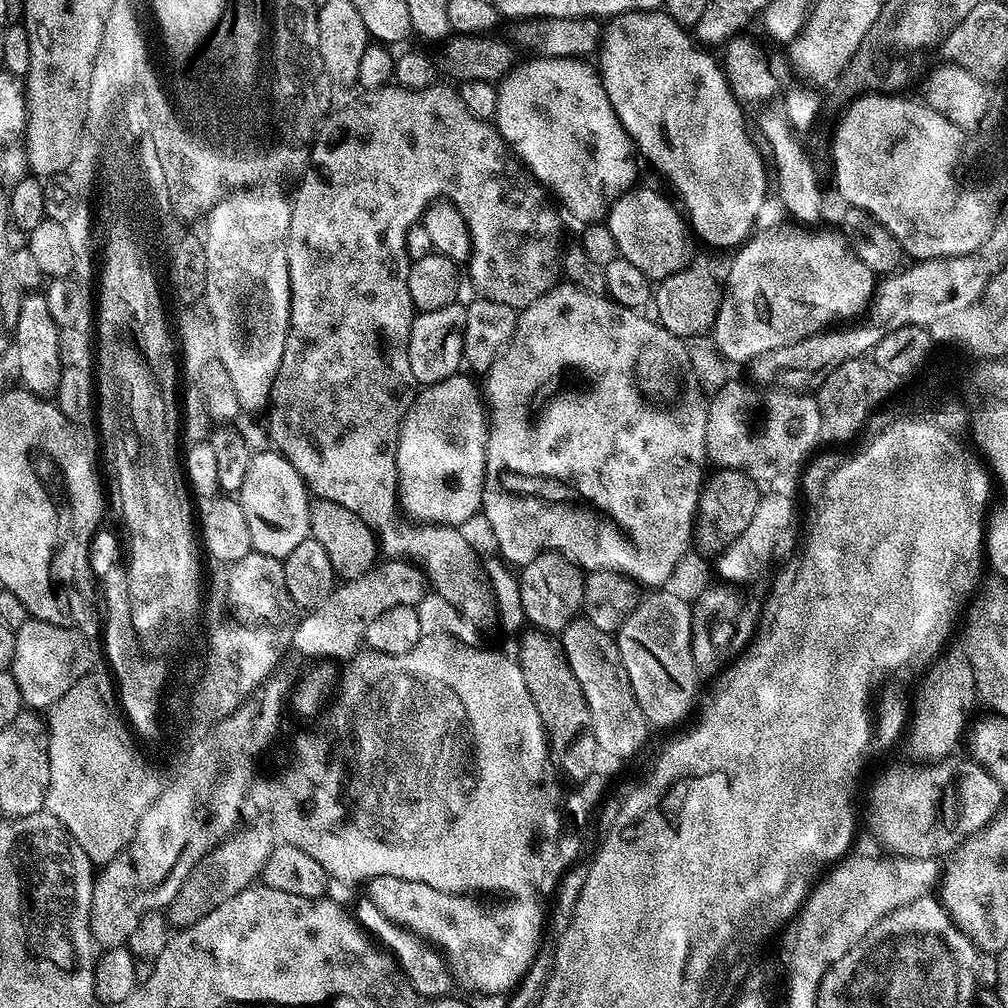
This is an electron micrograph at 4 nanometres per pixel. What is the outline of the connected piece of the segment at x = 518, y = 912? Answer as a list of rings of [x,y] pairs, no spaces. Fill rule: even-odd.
[[[379,876],[373,880],[367,881],[366,889],[367,899],[374,902],[374,906],[381,911],[381,913],[386,917],[386,919],[391,922],[391,924],[396,924],[397,927],[402,928],[410,932],[413,936],[419,938],[420,940],[427,942],[433,949],[438,950],[440,956],[443,957],[444,963],[447,965],[447,969],[450,976],[457,985],[461,984],[466,991],[472,992],[471,994],[479,994],[481,996],[498,996],[501,994],[508,994],[513,991],[520,984],[524,975],[527,974],[529,968],[535,959],[538,949],[540,947],[540,927],[545,927],[546,916],[545,913],[540,913],[540,908],[532,900],[512,900],[516,898],[504,898],[501,904],[483,904],[480,899],[472,894],[457,894],[455,892],[439,892],[434,890],[430,886],[422,886],[422,882],[410,882],[406,878],[390,878],[389,876]]]

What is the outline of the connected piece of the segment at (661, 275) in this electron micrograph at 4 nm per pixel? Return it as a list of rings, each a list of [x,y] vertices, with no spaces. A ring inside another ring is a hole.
[[[639,188],[613,201],[606,223],[626,262],[634,262],[634,266],[638,266],[638,270],[642,270],[649,280],[659,282],[684,271],[693,263],[694,236],[677,205],[676,209],[666,197],[659,196],[652,188]]]

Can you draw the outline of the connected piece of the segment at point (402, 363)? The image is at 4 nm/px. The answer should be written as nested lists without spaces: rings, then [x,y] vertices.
[[[437,82],[431,84],[426,90],[389,86],[373,92],[361,91],[359,95],[357,100],[350,101],[345,108],[337,107],[325,117],[311,148],[310,164],[314,170],[316,167],[316,176],[305,175],[299,181],[300,189],[297,190],[296,197],[293,195],[290,200],[292,217],[288,231],[288,269],[292,287],[292,325],[286,338],[286,354],[282,356],[282,366],[276,375],[276,385],[272,388],[270,401],[272,414],[268,428],[273,442],[276,443],[273,444],[275,451],[286,457],[290,466],[294,466],[294,470],[298,470],[304,485],[308,487],[313,497],[338,502],[338,506],[346,506],[346,510],[354,510],[354,514],[358,514],[358,518],[362,518],[362,522],[366,522],[366,526],[370,526],[370,530],[376,533],[379,547],[385,557],[407,558],[422,565],[431,591],[437,596],[446,598],[446,602],[450,602],[450,606],[454,606],[454,610],[458,610],[458,614],[462,614],[462,618],[469,620],[473,627],[483,630],[498,620],[495,591],[488,578],[485,561],[462,538],[459,527],[424,526],[418,532],[400,532],[400,526],[394,516],[398,512],[396,447],[399,442],[399,428],[416,398],[418,385],[414,378],[414,370],[410,370],[410,358],[404,360],[404,320],[400,320],[400,296],[404,296],[404,284],[400,284],[396,276],[372,276],[372,236],[380,236],[380,180],[384,180],[388,188],[396,188],[396,192],[404,192],[404,196],[409,196],[420,206],[427,205],[430,198],[451,200],[465,219],[468,232],[472,234],[472,250],[466,267],[470,274],[470,282],[476,290],[475,295],[483,300],[502,302],[517,310],[522,310],[527,304],[542,298],[542,294],[555,288],[561,279],[562,261],[566,253],[564,224],[560,221],[561,213],[557,205],[548,204],[550,196],[544,185],[518,162],[508,143],[500,136],[495,123],[480,120],[474,114],[470,114],[470,110],[466,110],[466,102],[462,102],[459,91],[455,87],[447,88],[443,82]]]

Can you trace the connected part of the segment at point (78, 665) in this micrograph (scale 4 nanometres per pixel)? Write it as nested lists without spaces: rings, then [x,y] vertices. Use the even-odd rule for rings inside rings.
[[[29,618],[21,628],[15,629],[14,658],[10,671],[18,682],[25,705],[32,710],[52,707],[74,682],[89,675],[92,668],[92,644],[75,628],[63,628],[44,620]]]

